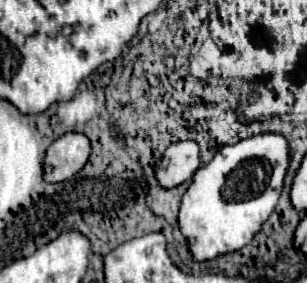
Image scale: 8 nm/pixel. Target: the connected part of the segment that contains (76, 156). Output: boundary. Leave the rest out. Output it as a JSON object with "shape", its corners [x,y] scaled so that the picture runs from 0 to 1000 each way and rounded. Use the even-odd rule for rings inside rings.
{"shape":[[[212,470],[166,505],[140,555],[140,640],[205,647],[231,633],[290,562],[290,491],[264,470]]]}

